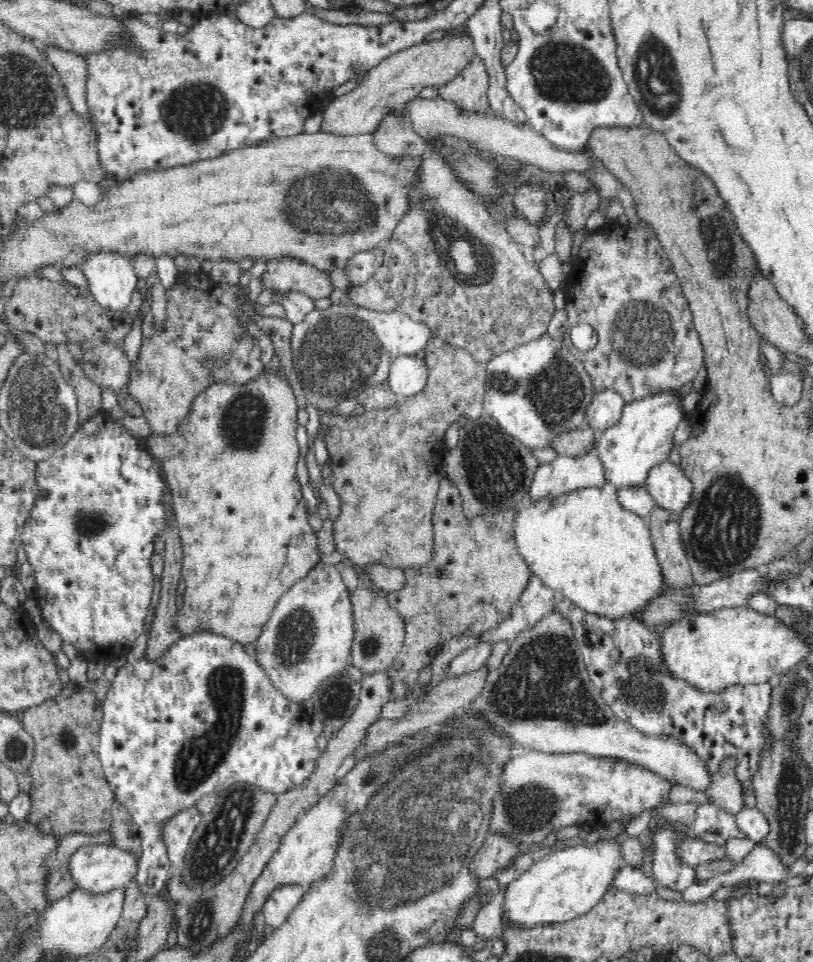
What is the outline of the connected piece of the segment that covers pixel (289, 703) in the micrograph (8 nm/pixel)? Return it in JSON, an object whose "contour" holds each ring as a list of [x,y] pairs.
{"contour":[[[211,632],[183,637],[174,646],[170,646],[170,652],[160,662],[147,662],[142,657],[132,664],[123,665],[121,669],[117,670],[115,678],[109,685],[105,700],[100,705],[99,760],[107,777],[107,782],[115,794],[116,802],[126,806],[136,825],[142,849],[136,884],[144,894],[147,894],[147,898],[158,896],[166,886],[170,874],[175,870],[167,855],[166,847],[163,846],[163,842],[159,838],[159,828],[166,820],[170,820],[172,816],[176,816],[178,812],[182,812],[186,808],[195,807],[198,798],[202,798],[206,793],[219,793],[222,789],[238,782],[256,784],[258,789],[264,789],[264,791],[272,792],[277,796],[283,794],[283,792],[304,783],[304,780],[310,776],[310,772],[314,770],[316,760],[320,756],[316,737],[310,729],[310,717],[303,710],[301,703],[288,699],[278,691],[270,677],[266,675],[264,667],[258,663],[256,658],[250,656],[240,643],[217,634],[211,634]]]}

